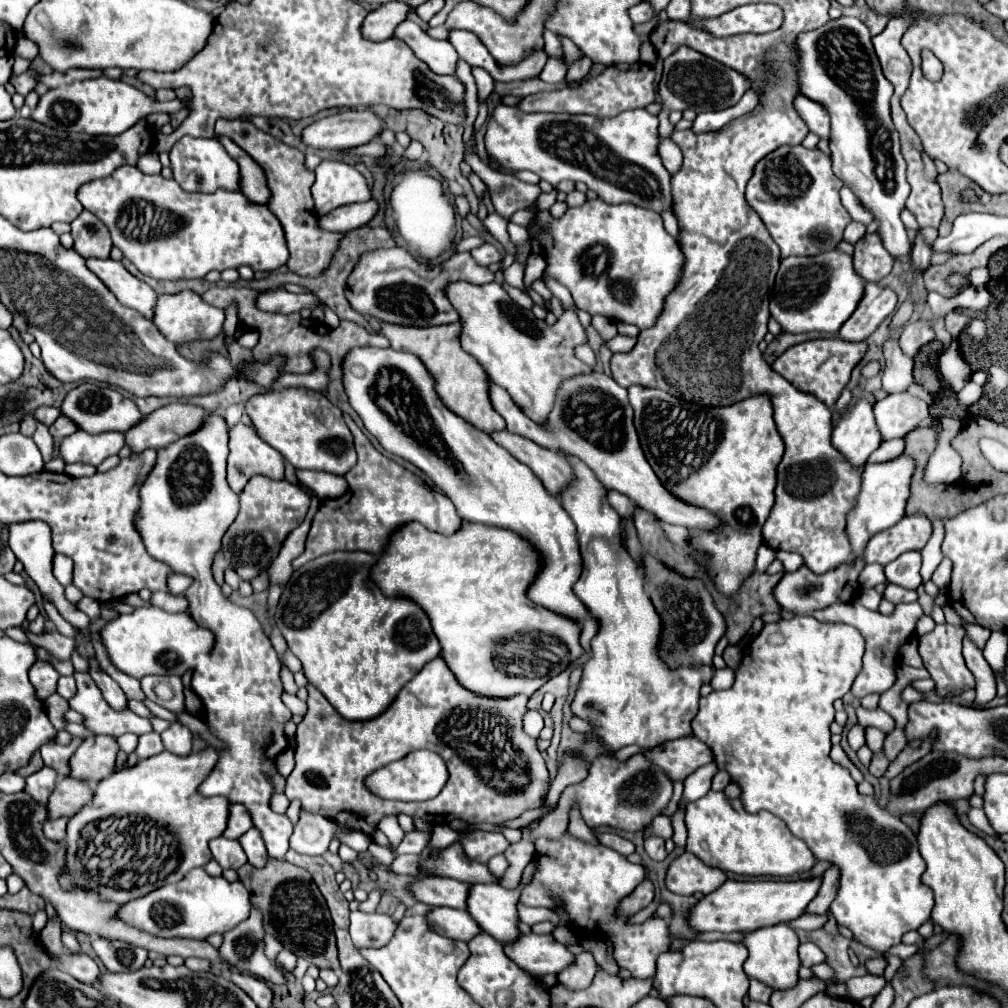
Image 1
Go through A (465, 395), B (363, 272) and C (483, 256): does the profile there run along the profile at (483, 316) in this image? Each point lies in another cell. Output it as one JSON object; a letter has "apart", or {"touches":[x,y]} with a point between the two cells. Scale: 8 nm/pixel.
{"A":{"touches":[470,353]},"B":{"touches":[456,281]},"C":"apart"}

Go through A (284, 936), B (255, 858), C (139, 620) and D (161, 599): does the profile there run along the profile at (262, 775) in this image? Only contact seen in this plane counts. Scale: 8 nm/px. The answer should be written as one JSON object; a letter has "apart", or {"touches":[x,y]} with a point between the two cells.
{"A":{"touches":[276,858]},"B":{"touches":[262,840]},"C":{"touches":[204,628]},"D":{"touches":[187,601]}}

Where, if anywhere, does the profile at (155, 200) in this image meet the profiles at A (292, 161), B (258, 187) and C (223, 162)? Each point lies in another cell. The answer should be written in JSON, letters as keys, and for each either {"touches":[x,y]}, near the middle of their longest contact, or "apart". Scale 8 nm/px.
{"A":{"touches":[282,230]},"B":{"touches":[249,199]},"C":{"touches":[200,191]}}

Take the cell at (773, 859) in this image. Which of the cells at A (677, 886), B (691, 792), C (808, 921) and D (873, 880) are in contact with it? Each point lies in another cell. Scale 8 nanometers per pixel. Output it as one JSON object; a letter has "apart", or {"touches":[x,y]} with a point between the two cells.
{"A":{"touches":[705,863]},"B":{"touches":[699,798]},"C":"apart","D":{"touches":[783,821]}}

